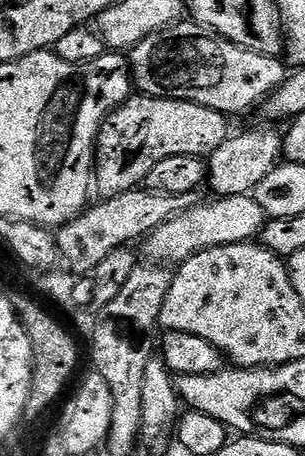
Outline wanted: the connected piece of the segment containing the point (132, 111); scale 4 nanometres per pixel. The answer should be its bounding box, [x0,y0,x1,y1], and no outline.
[94,95,229,198]

